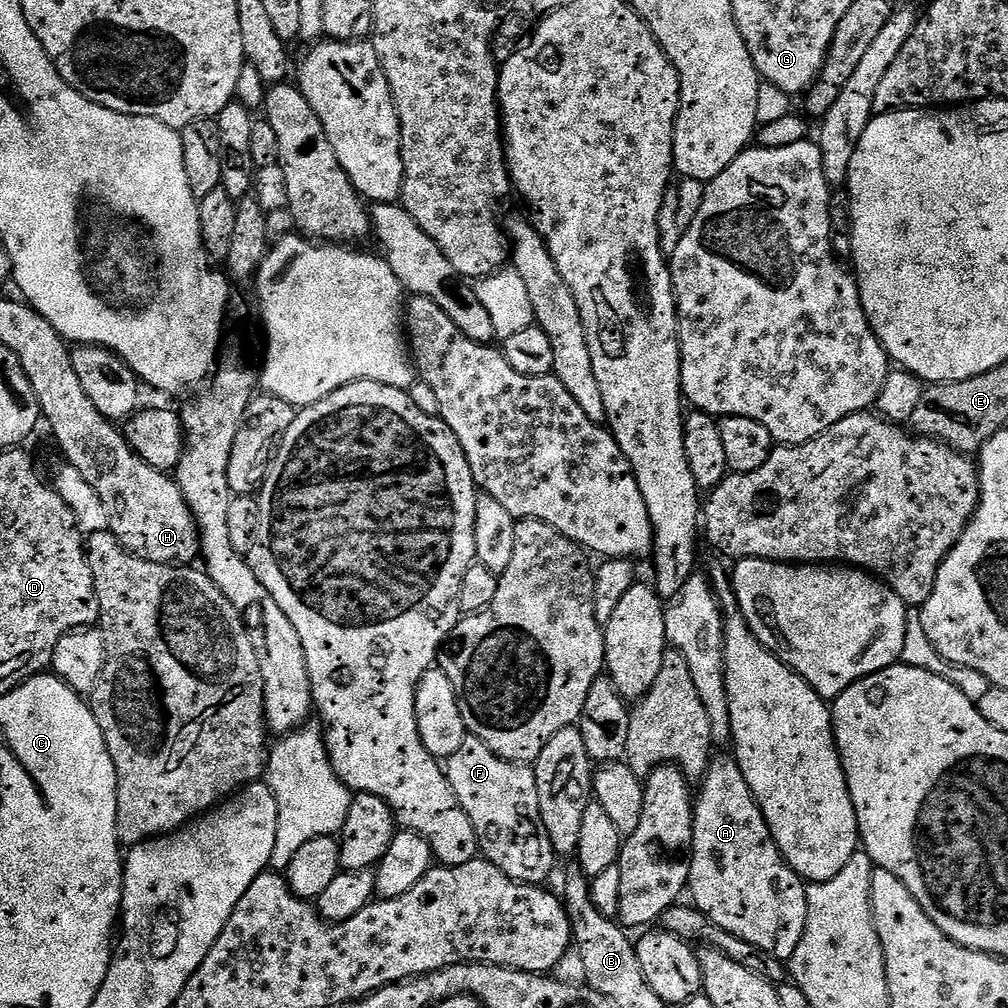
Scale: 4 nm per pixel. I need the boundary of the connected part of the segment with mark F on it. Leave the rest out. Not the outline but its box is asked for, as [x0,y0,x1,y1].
[446,735,558,884]

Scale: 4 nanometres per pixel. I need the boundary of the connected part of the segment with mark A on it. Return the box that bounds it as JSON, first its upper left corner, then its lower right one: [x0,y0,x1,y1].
[688,755,808,961]

